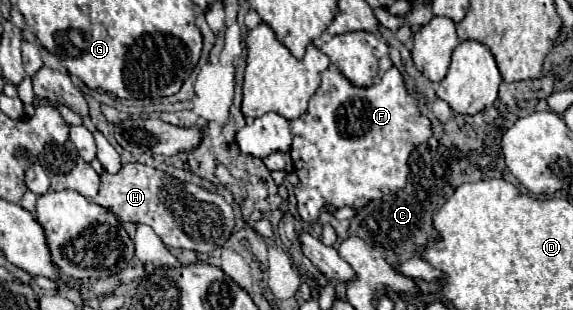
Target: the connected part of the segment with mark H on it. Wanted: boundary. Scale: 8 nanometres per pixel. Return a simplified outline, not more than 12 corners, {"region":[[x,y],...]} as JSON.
{"region":[[156,167],[102,173],[94,199],[168,247],[212,253],[232,235],[222,195]]}

